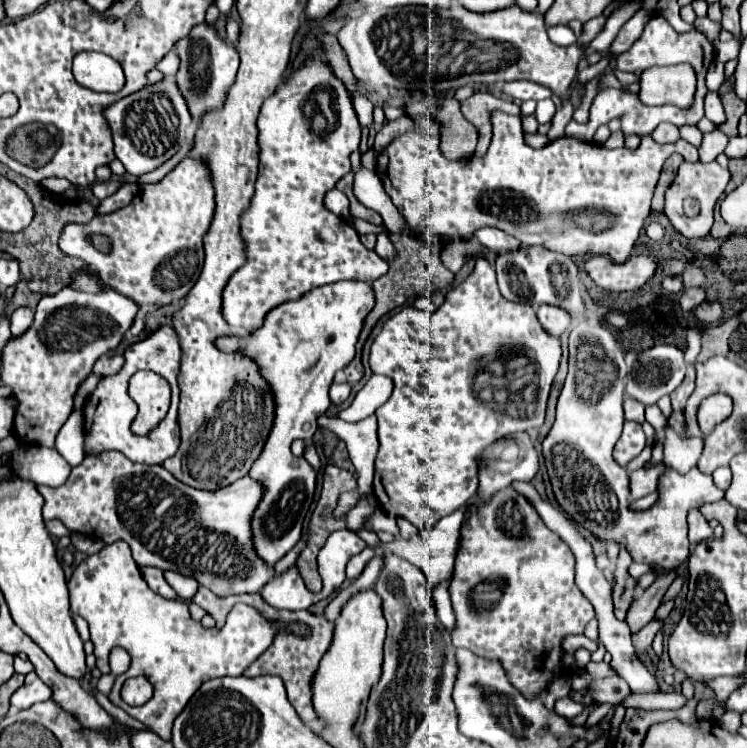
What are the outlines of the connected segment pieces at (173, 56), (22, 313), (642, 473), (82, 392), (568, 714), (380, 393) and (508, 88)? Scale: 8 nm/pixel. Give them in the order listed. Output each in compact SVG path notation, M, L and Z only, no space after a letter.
M171 51L169 55L165 55L165 59L161 59L161 63L157 65L161 71L163 71L163 75L175 75L177 71L179 71L179 55L175 53L175 51Z
M19 307L13 311L11 315L11 333L13 335L21 335L33 321L33 315L35 311L31 307Z
M653 463L651 467L641 467L629 473L631 479L631 499L641 499L653 493L659 485L659 477L665 473L663 463Z
M91 373L89 375L89 379L85 379L83 383L81 383L81 387L77 389L77 395L74 398L74 408L75 409L83 409L83 405L85 405L85 400L93 393L93 389L99 385L99 381L101 381L103 377L101 375L95 375L95 373Z
M565 697L565 699L559 699L559 701L555 703L555 711L557 711L561 717L565 717L565 719L573 719L573 717L581 715L581 713L583 713L587 707L589 707L589 705L577 703L577 701L569 699L569 697Z
M371 375L371 379L353 399L353 403L347 409L340 410L337 416L345 421L361 421L373 415L389 399L391 391L393 391L393 381L389 377Z
M513 81L513 83L505 83L505 93L509 93L511 97L515 99L533 99L533 101L539 101L539 99L547 99L551 97L553 93L547 89L547 87L541 87L537 83L529 83L529 81Z

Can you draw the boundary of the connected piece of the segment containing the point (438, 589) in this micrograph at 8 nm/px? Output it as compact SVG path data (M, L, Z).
M451 579L431 587L431 593L433 593L433 603L435 603L435 609L437 609L437 617L439 621L443 623L445 629L453 629L453 611L451 611L451 601L449 601L449 583Z

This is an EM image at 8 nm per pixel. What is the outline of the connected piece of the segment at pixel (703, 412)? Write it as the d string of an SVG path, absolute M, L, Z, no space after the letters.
M715 393L699 405L699 427L709 433L717 423L731 415L731 399L723 393Z

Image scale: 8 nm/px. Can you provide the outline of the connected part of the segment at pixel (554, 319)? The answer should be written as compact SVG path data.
M541 305L537 309L537 315L539 315L543 327L547 327L547 331L553 333L553 335L557 335L557 337L571 323L571 313L565 311L565 309L561 309L561 307L555 307L555 305Z

